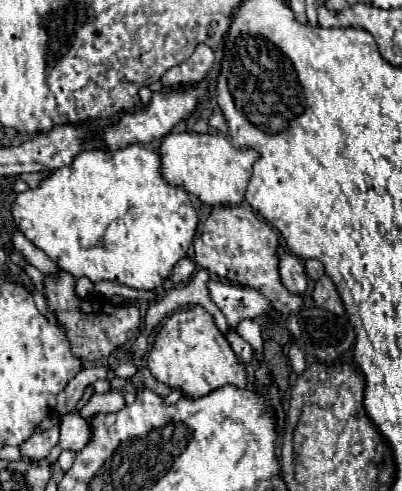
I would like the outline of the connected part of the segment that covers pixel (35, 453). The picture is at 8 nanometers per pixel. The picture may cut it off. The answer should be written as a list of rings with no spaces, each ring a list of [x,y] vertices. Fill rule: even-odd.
[[[53,426],[45,432],[33,434],[29,436],[19,448],[21,448],[21,456],[29,458],[29,460],[37,460],[37,458],[47,458],[49,450],[59,442],[59,428]]]

